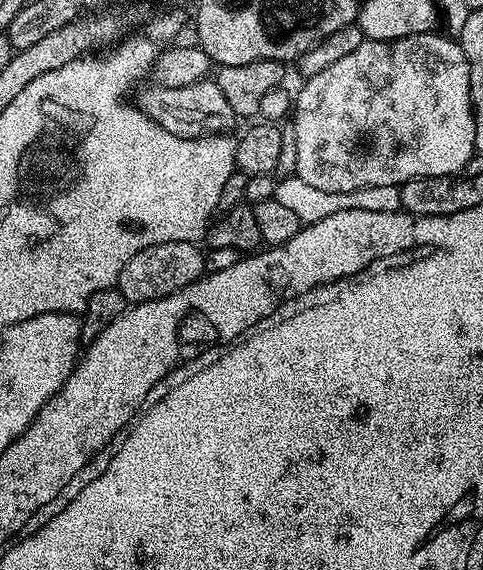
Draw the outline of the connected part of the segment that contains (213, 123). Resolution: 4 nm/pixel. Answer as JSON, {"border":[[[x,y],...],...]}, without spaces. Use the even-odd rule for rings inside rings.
{"border":[[[206,78],[191,86],[179,86],[178,88],[152,87],[142,87],[136,93],[138,96],[135,96],[135,103],[156,124],[163,126],[167,134],[175,134],[179,138],[188,140],[200,140],[206,136],[228,133],[229,127],[235,123],[231,105],[227,103],[227,98],[223,98],[223,90],[219,90],[216,79]]]}

